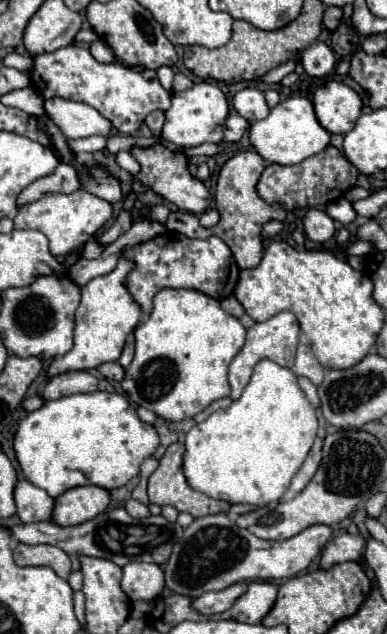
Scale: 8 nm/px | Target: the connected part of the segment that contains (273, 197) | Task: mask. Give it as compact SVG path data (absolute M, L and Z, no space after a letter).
M329 145L325 151L303 159L297 165L267 165L259 185L257 193L267 203L279 203L283 209L287 207L323 207L331 203L333 199L343 197L357 181L359 171L345 159L341 151L337 151L333 145Z

